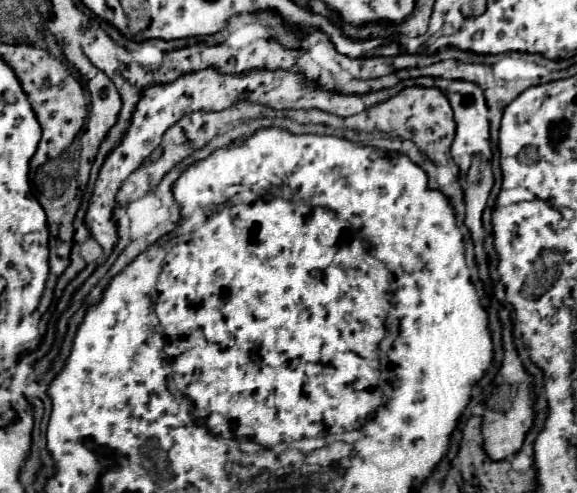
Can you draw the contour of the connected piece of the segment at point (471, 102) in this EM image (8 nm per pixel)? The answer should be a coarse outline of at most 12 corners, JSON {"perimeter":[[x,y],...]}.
{"perimeter":[[437,79],[457,123],[451,155],[465,225],[487,267],[481,213],[493,187],[489,115],[469,81]]}

